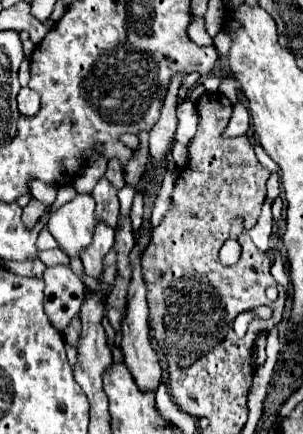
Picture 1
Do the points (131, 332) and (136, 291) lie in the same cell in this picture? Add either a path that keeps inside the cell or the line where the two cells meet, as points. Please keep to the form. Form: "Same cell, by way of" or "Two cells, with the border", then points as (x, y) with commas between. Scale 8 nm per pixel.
Same cell, by way of (137, 312)

